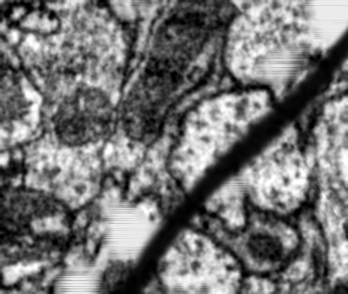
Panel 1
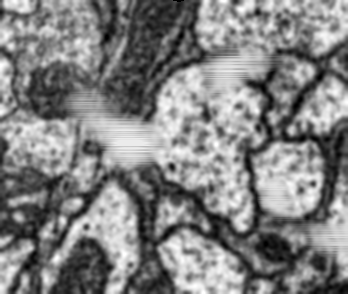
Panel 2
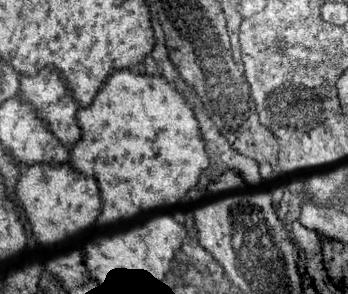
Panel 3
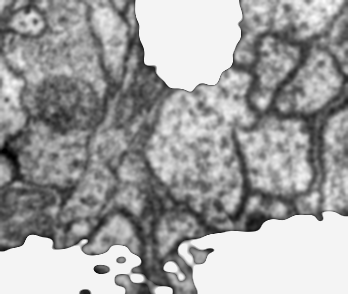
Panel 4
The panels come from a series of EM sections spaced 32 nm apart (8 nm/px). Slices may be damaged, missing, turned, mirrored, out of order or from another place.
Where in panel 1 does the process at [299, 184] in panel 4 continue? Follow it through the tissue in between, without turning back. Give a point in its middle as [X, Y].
[275, 170]

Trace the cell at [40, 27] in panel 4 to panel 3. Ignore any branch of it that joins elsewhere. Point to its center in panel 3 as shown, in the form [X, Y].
[338, 14]

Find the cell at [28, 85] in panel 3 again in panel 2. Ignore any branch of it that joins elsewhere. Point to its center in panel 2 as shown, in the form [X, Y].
[294, 74]

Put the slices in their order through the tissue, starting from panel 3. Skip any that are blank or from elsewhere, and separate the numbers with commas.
3, 1, 2, 4

